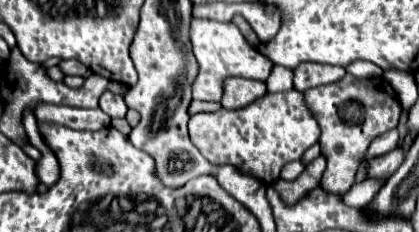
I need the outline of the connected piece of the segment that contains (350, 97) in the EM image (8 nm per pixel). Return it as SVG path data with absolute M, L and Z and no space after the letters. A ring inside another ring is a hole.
M346 74L340 82L334 82L334 84L326 84L326 86L316 86L316 88L310 88L304 92L304 98L306 98L306 104L308 104L308 110L314 114L322 134L320 134L320 148L322 148L322 154L326 158L326 170L324 170L324 176L322 176L322 182L320 182L320 188L328 193L344 194L350 188L352 184L356 182L356 170L362 166L362 160L366 156L366 150L370 146L370 142L378 136L378 134L384 134L386 130L392 130L398 126L398 120L400 120L400 112L402 112L402 106L400 106L400 100L396 98L394 90L390 88L390 84L382 78L370 78L370 80L356 80L352 78L350 74Z

